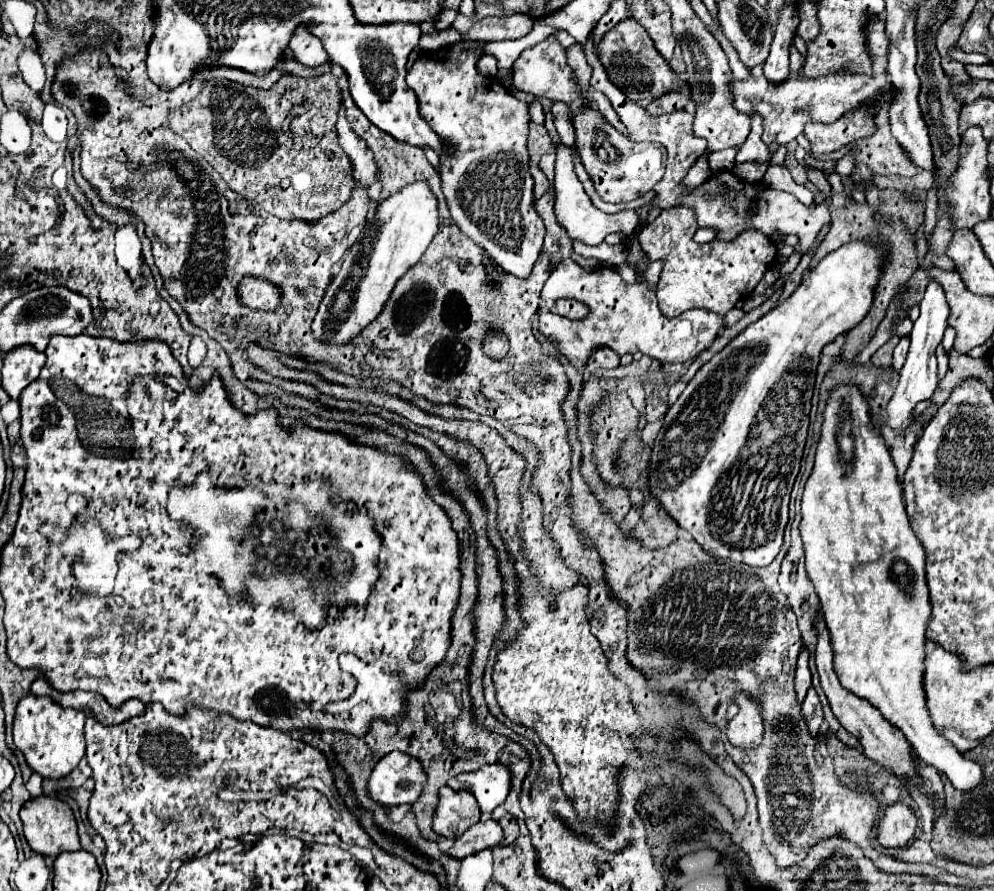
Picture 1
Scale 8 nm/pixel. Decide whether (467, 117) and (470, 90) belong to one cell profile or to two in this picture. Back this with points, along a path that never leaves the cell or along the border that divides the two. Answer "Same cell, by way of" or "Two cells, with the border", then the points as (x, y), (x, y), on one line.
Same cell, by way of (458, 103)

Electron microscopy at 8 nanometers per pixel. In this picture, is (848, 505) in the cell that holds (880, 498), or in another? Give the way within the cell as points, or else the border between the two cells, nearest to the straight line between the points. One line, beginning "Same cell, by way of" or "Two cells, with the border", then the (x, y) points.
Same cell, by way of (866, 516)

